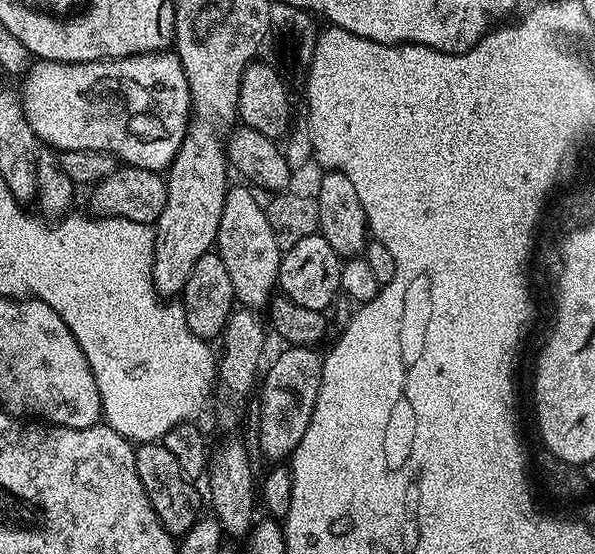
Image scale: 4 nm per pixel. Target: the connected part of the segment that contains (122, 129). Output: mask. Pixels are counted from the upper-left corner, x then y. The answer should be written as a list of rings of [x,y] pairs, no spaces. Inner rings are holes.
[[[169,50],[87,63],[38,59],[26,68],[20,82],[24,117],[28,117],[32,133],[36,133],[47,148],[58,153],[72,149],[107,151],[123,164],[162,173],[176,157],[192,118],[188,77],[177,54]]]

